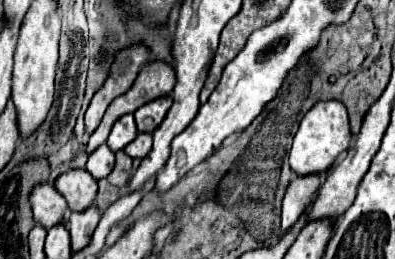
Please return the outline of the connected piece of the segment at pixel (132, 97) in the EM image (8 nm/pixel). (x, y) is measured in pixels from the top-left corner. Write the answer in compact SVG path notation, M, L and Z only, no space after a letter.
M162 60L146 62L144 68L140 70L140 74L136 76L132 88L128 92L124 92L122 96L118 96L116 100L112 100L112 104L108 106L100 126L92 132L92 136L88 140L88 148L86 148L88 154L94 148L98 148L100 144L106 142L112 124L120 116L138 110L142 104L146 104L154 98L170 94L172 88L174 88L174 70L172 70L172 66L168 62L162 62Z

